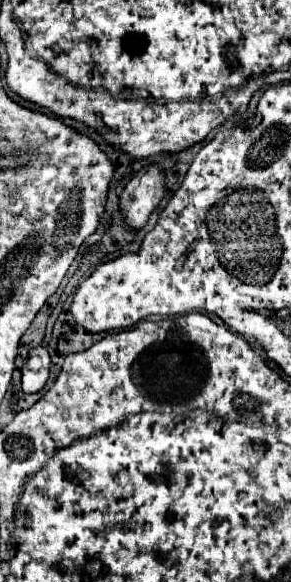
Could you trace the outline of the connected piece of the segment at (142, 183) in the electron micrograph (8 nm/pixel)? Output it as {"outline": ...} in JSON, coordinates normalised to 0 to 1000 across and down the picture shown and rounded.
{"outline":[[[522,282],[467,299],[426,323],[412,337],[405,361],[426,375],[426,385],[474,399],[543,354],[564,337],[564,299],[557,292]]]}

